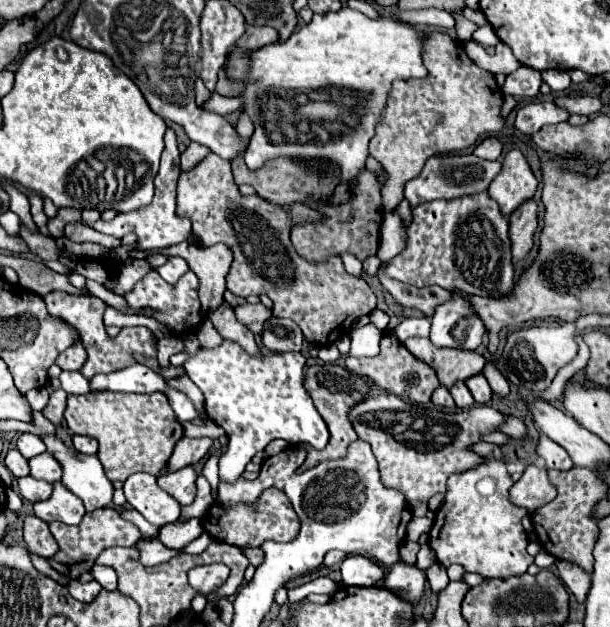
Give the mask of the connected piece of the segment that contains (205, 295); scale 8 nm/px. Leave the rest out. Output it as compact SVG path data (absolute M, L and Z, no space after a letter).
M181 242L173 248L149 250L137 252L131 250L129 256L132 259L147 258L153 254L167 254L167 256L181 256L189 262L191 270L199 276L199 302L205 318L209 318L217 306L223 302L225 292L225 276L229 272L229 264L233 260L233 254L225 244L215 244L209 248L197 248L195 244Z

